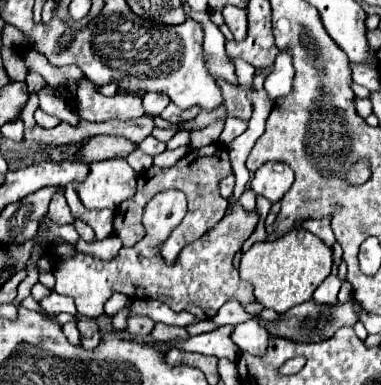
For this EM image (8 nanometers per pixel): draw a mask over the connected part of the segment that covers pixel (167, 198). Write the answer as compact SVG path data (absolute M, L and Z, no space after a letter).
M168 190L166 194L156 194L156 198L152 198L144 210L146 236L138 244L120 248L118 256L112 260L100 260L92 254L82 252L76 252L72 258L60 260L54 270L54 276L58 276L54 290L58 294L72 296L78 314L86 318L102 316L102 304L110 298L110 294L116 292L122 292L128 298L148 296L160 300L174 312L186 310L194 314L196 322L214 316L218 308L230 298L236 298L240 304L252 302L252 286L240 278L238 270L232 266L232 258L242 248L246 238L254 232L260 214L256 210L246 212L240 202L228 198L228 210L224 218L200 240L186 246L174 266L164 266L158 248L164 238L168 238L172 230L182 222L187 211L187 199L182 191Z

